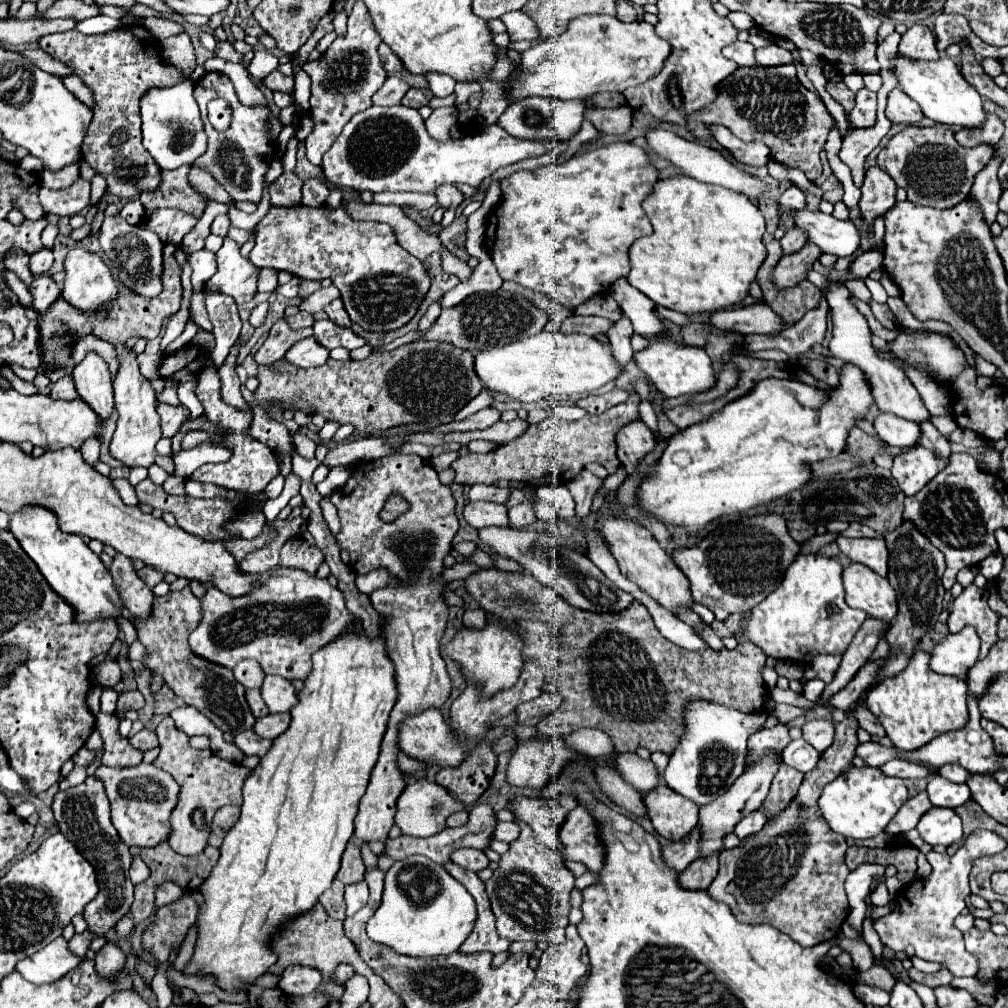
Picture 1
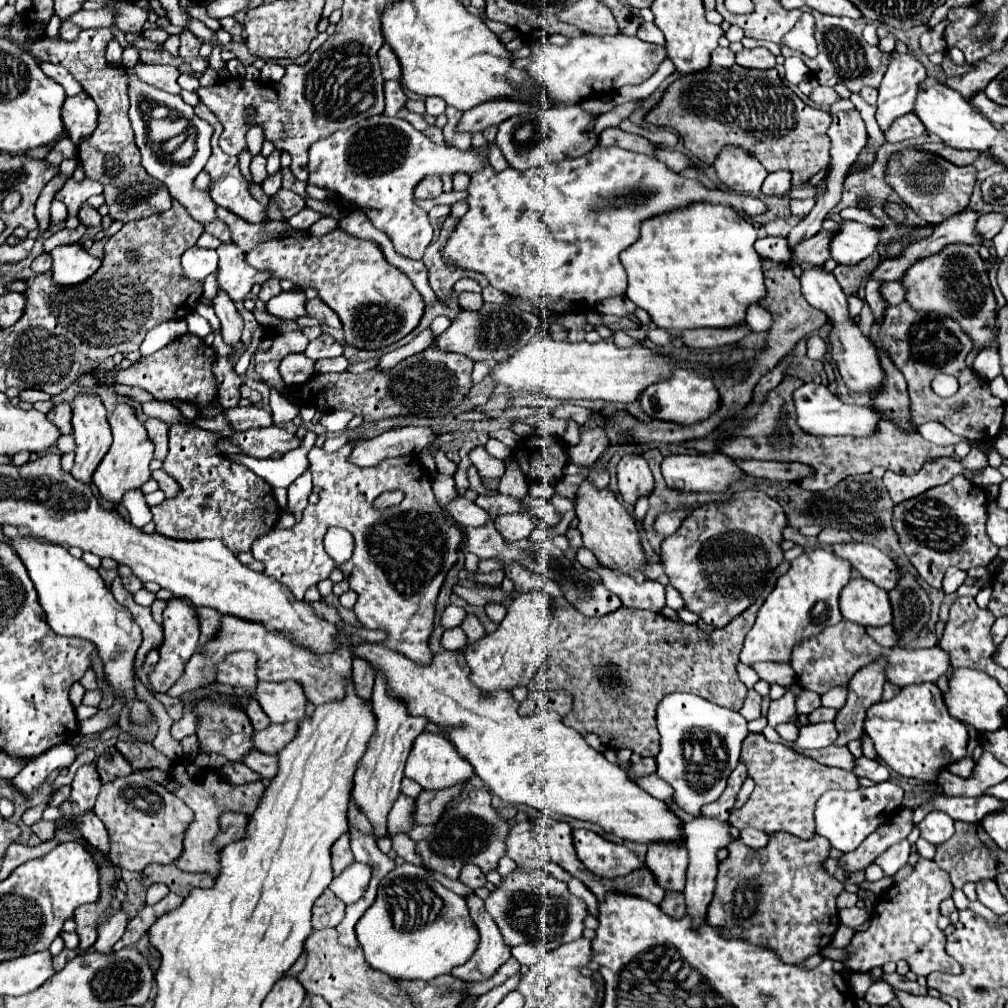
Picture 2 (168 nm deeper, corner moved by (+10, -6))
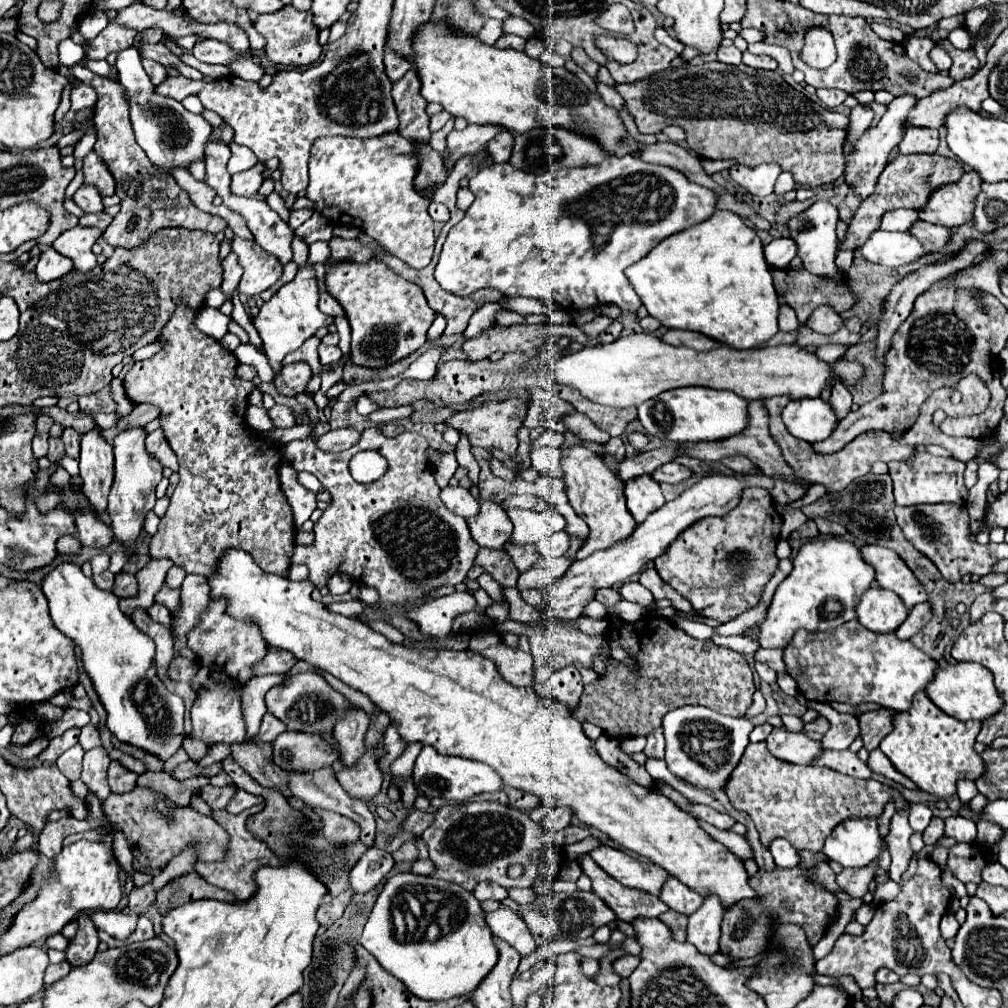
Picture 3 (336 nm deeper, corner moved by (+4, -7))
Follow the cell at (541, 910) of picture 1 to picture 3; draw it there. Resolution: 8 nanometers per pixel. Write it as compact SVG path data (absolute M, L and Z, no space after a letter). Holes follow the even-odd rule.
M577 891L573 895L569 893L553 893L551 897L535 895L535 901L529 905L519 905L519 915L527 923L533 937L541 943L547 941L559 941L559 939L571 939L571 941L583 941L589 939L601 925L607 925L615 919L615 913L593 893L593 891Z

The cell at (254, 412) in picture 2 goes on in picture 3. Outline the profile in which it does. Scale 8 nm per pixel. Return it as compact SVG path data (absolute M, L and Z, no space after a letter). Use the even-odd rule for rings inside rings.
M273 405L267 411L267 415L273 421L273 427L277 427L277 429L285 429L285 427L293 427L295 425L295 417L293 417L291 409L285 407L285 405Z

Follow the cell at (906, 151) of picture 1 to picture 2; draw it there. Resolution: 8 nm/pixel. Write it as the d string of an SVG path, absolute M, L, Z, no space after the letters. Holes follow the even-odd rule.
M903 150L895 154L887 166L887 184L899 194L899 198L909 206L917 216L929 224L941 224L953 214L959 214L967 208L977 170L973 166L953 166L935 154L925 154L919 150Z

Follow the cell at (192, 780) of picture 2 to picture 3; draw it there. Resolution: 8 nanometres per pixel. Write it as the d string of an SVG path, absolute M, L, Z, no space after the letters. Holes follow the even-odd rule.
M259 803L259 805L255 805L255 807L251 807L251 809L243 811L243 813L239 813L239 815L231 815L231 813L227 813L225 809L211 809L213 819L215 819L221 827L225 827L225 831L227 831L227 835L229 835L227 853L225 853L225 859L221 859L221 861L197 863L197 865L195 865L195 871L197 871L205 881L209 881L211 885L217 885L217 887L221 887L221 889L231 891L239 901L245 901L245 899L249 899L249 897L255 893L257 887L255 887L255 881L253 881L253 871L255 871L257 867L279 863L279 859L267 849L267 845L265 845L265 843L259 843L257 839L253 839L253 835L245 829L245 819L247 819L249 815L253 815L253 813L259 813L263 807L265 807L265 803Z

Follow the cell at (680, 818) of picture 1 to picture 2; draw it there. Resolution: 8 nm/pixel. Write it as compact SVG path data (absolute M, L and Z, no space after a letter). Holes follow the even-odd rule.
M649 844L645 864L663 890L683 892L689 864L685 844Z

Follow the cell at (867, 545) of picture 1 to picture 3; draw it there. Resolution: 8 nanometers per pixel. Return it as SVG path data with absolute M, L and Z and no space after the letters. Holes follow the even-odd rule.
M863 545L859 547L865 563L875 567L875 579L879 587L897 593L907 607L927 601L927 593L905 561L891 549L881 545Z

